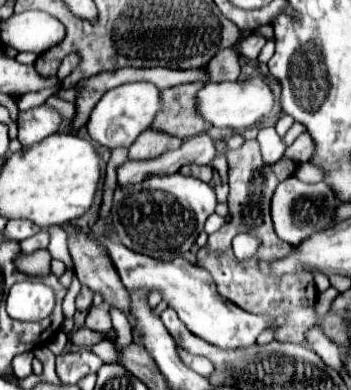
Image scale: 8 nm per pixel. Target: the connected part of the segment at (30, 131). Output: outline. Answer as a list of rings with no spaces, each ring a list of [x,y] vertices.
[[[37,106],[27,112],[17,114],[17,126],[19,126],[19,142],[23,146],[29,146],[33,142],[39,142],[47,138],[49,134],[57,132],[61,122],[61,116],[49,108],[49,106]]]

